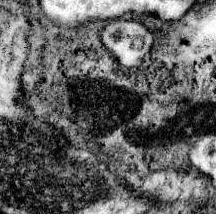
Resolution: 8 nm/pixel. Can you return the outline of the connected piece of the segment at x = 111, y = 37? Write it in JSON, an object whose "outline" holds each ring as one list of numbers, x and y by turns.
{"outline":[[115,19,101,31,103,45,125,67,137,67,153,45,153,35,133,19]]}

